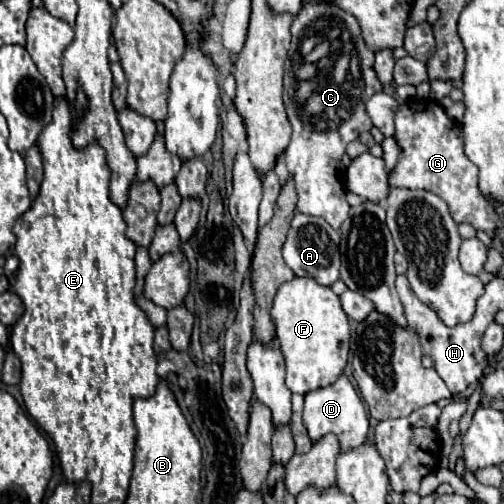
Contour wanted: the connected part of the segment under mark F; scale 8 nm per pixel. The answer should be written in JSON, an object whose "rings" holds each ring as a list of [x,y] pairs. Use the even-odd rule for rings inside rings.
{"rings":[[[294,277],[278,289],[270,315],[284,355],[286,385],[292,393],[306,395],[332,385],[342,375],[350,351],[350,323],[330,287],[322,287],[310,277]]]}

